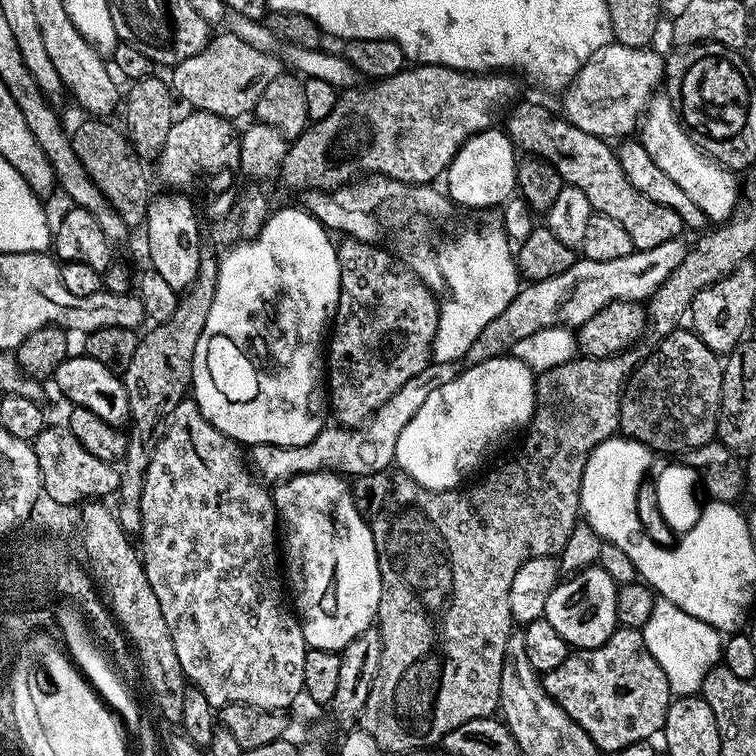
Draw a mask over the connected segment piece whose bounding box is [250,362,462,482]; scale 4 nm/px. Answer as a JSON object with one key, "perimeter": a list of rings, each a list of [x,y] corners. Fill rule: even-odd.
{"perimeter":[[[430,362],[398,394],[391,396],[376,411],[375,416],[365,420],[358,428],[326,426],[306,446],[274,446],[273,444],[254,444],[250,448],[250,468],[261,481],[279,482],[289,480],[291,476],[301,476],[307,472],[331,470],[348,478],[388,472],[393,467],[398,446],[398,434],[406,430],[406,422],[418,414],[422,402],[430,398],[435,388],[450,382],[462,371],[459,363],[438,364]]]}

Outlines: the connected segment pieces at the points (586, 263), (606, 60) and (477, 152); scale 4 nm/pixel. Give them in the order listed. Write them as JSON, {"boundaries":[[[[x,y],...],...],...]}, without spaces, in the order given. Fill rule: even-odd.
{"boundaries":[[[[676,237],[670,242],[662,242],[659,246],[648,249],[635,249],[625,257],[611,259],[607,262],[597,262],[594,259],[578,258],[570,269],[564,270],[562,274],[552,275],[546,280],[528,282],[517,292],[516,297],[506,306],[506,310],[470,346],[470,350],[464,355],[463,363],[465,365],[486,362],[495,356],[505,355],[512,347],[521,342],[543,333],[544,329],[555,327],[556,325],[579,328],[589,321],[602,308],[612,301],[616,300],[634,300],[637,302],[649,299],[653,293],[660,288],[662,282],[681,265],[683,258],[688,253],[689,243],[683,241],[683,237]]],[[[615,42],[602,46],[578,70],[575,80],[563,89],[562,109],[565,119],[586,133],[607,140],[633,135],[656,88],[665,79],[665,57],[651,47],[627,48]]],[[[493,126],[474,134],[466,143],[454,154],[446,173],[448,188],[446,195],[453,205],[462,204],[466,208],[490,208],[494,204],[503,205],[517,191],[516,168],[518,163],[518,152],[514,147],[507,132],[499,127]]]]}

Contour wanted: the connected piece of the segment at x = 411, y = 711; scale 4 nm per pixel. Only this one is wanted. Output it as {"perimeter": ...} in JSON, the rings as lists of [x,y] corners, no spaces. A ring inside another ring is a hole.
{"perimeter":[[[633,346],[625,348],[617,356],[607,356],[601,360],[580,356],[562,362],[552,369],[543,369],[536,376],[536,408],[532,411],[532,420],[523,433],[523,436],[525,435],[524,445],[521,446],[520,453],[513,460],[506,461],[501,468],[494,469],[485,480],[480,480],[477,484],[469,483],[463,490],[451,492],[426,490],[418,482],[414,482],[405,475],[401,475],[400,481],[397,479],[393,483],[386,511],[375,517],[370,524],[382,582],[382,594],[375,619],[382,638],[382,662],[378,666],[378,674],[374,678],[370,698],[366,698],[366,706],[362,710],[359,723],[359,727],[364,728],[366,734],[370,734],[370,738],[374,738],[374,742],[378,742],[378,746],[385,753],[412,752],[415,748],[428,748],[431,744],[439,745],[444,736],[450,734],[450,730],[462,726],[462,722],[493,715],[499,709],[502,662],[508,645],[508,637],[514,632],[514,621],[510,614],[510,598],[508,597],[510,582],[514,582],[514,574],[518,574],[518,566],[522,566],[522,562],[539,556],[559,557],[560,552],[566,546],[566,538],[570,538],[570,534],[576,529],[578,517],[581,515],[580,487],[582,486],[582,474],[588,471],[590,454],[603,440],[610,440],[617,435],[624,387],[632,377],[632,371],[638,367],[645,355],[645,349]]]}

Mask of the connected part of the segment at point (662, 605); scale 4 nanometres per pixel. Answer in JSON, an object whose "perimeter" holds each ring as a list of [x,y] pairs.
{"perimeter":[[[663,598],[657,599],[656,605],[650,610],[650,618],[646,618],[642,631],[646,642],[646,650],[650,650],[654,662],[658,662],[658,666],[662,666],[662,670],[666,674],[668,691],[673,697],[697,695],[700,692],[700,687],[706,678],[706,674],[711,668],[717,667],[721,663],[722,633],[706,622],[686,614],[686,610],[674,606],[674,602]]]}

